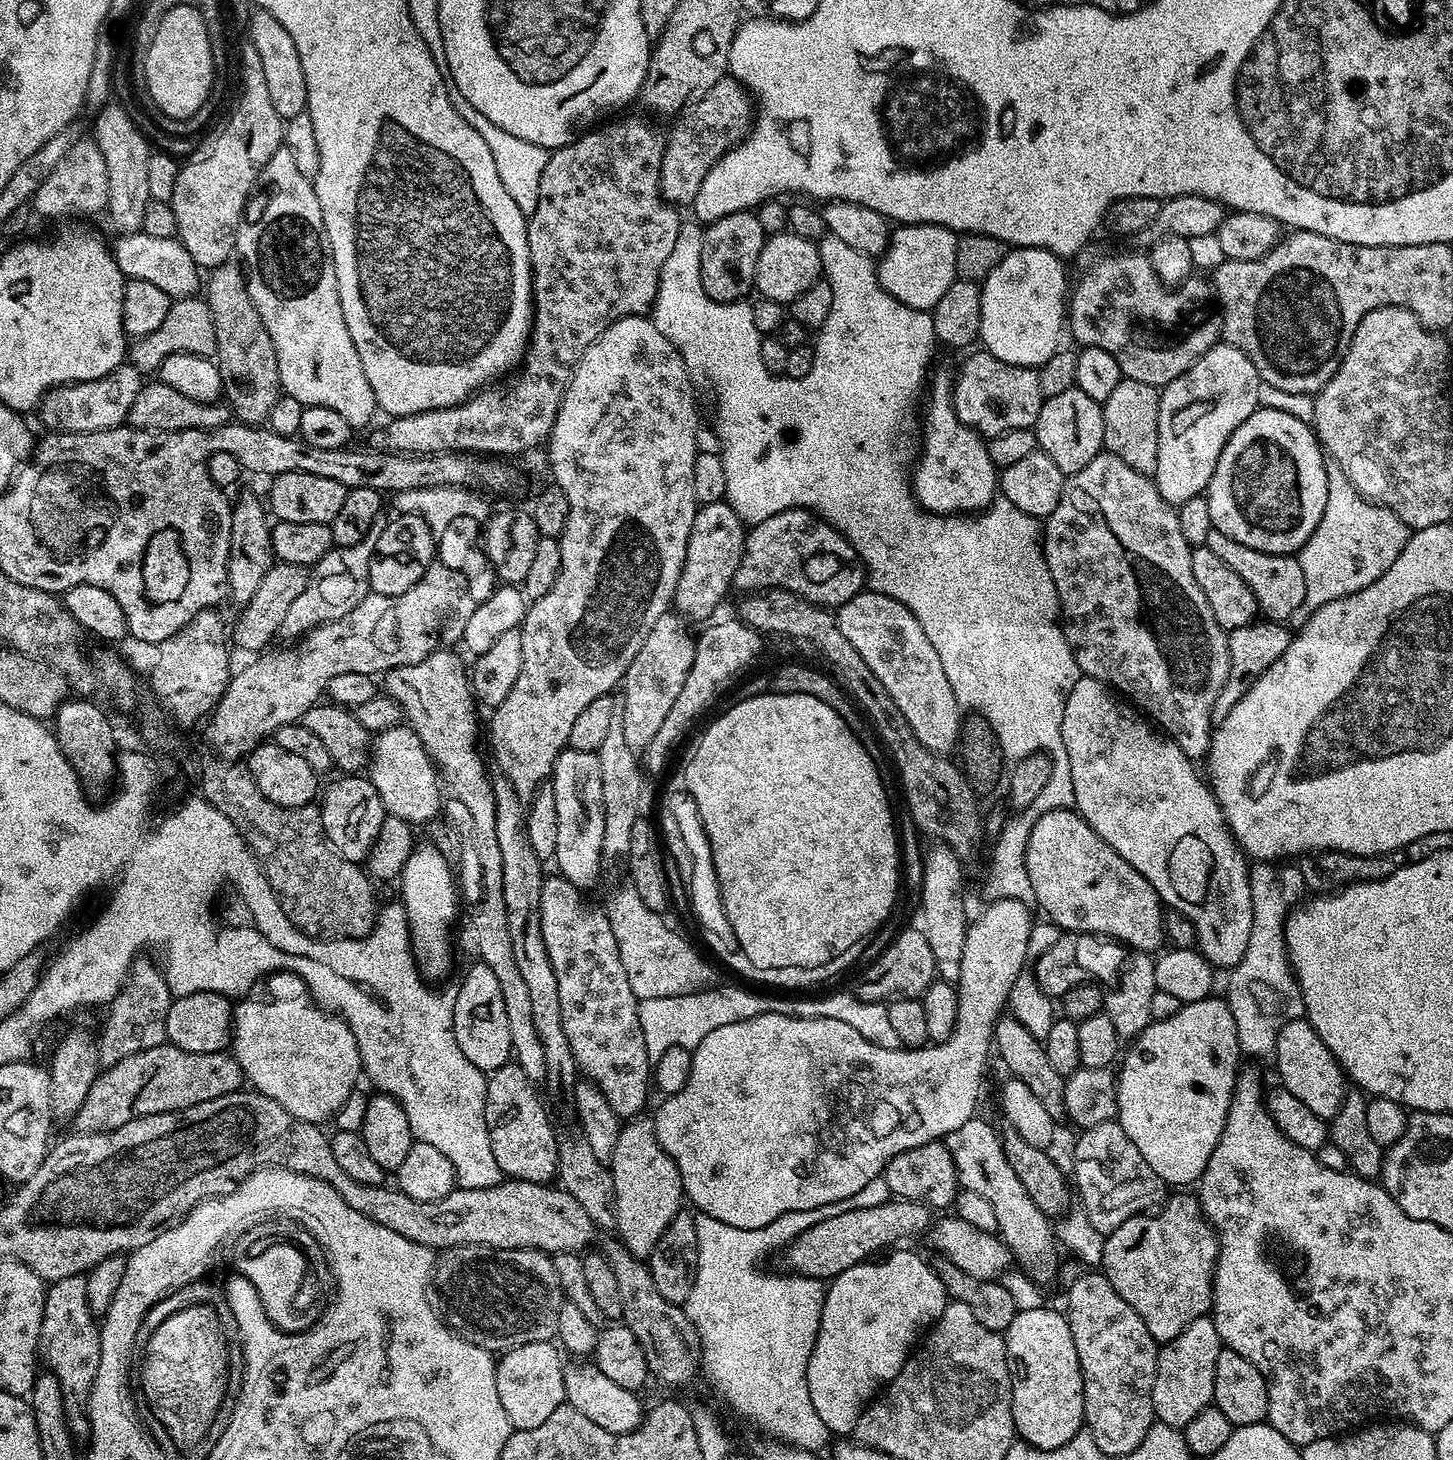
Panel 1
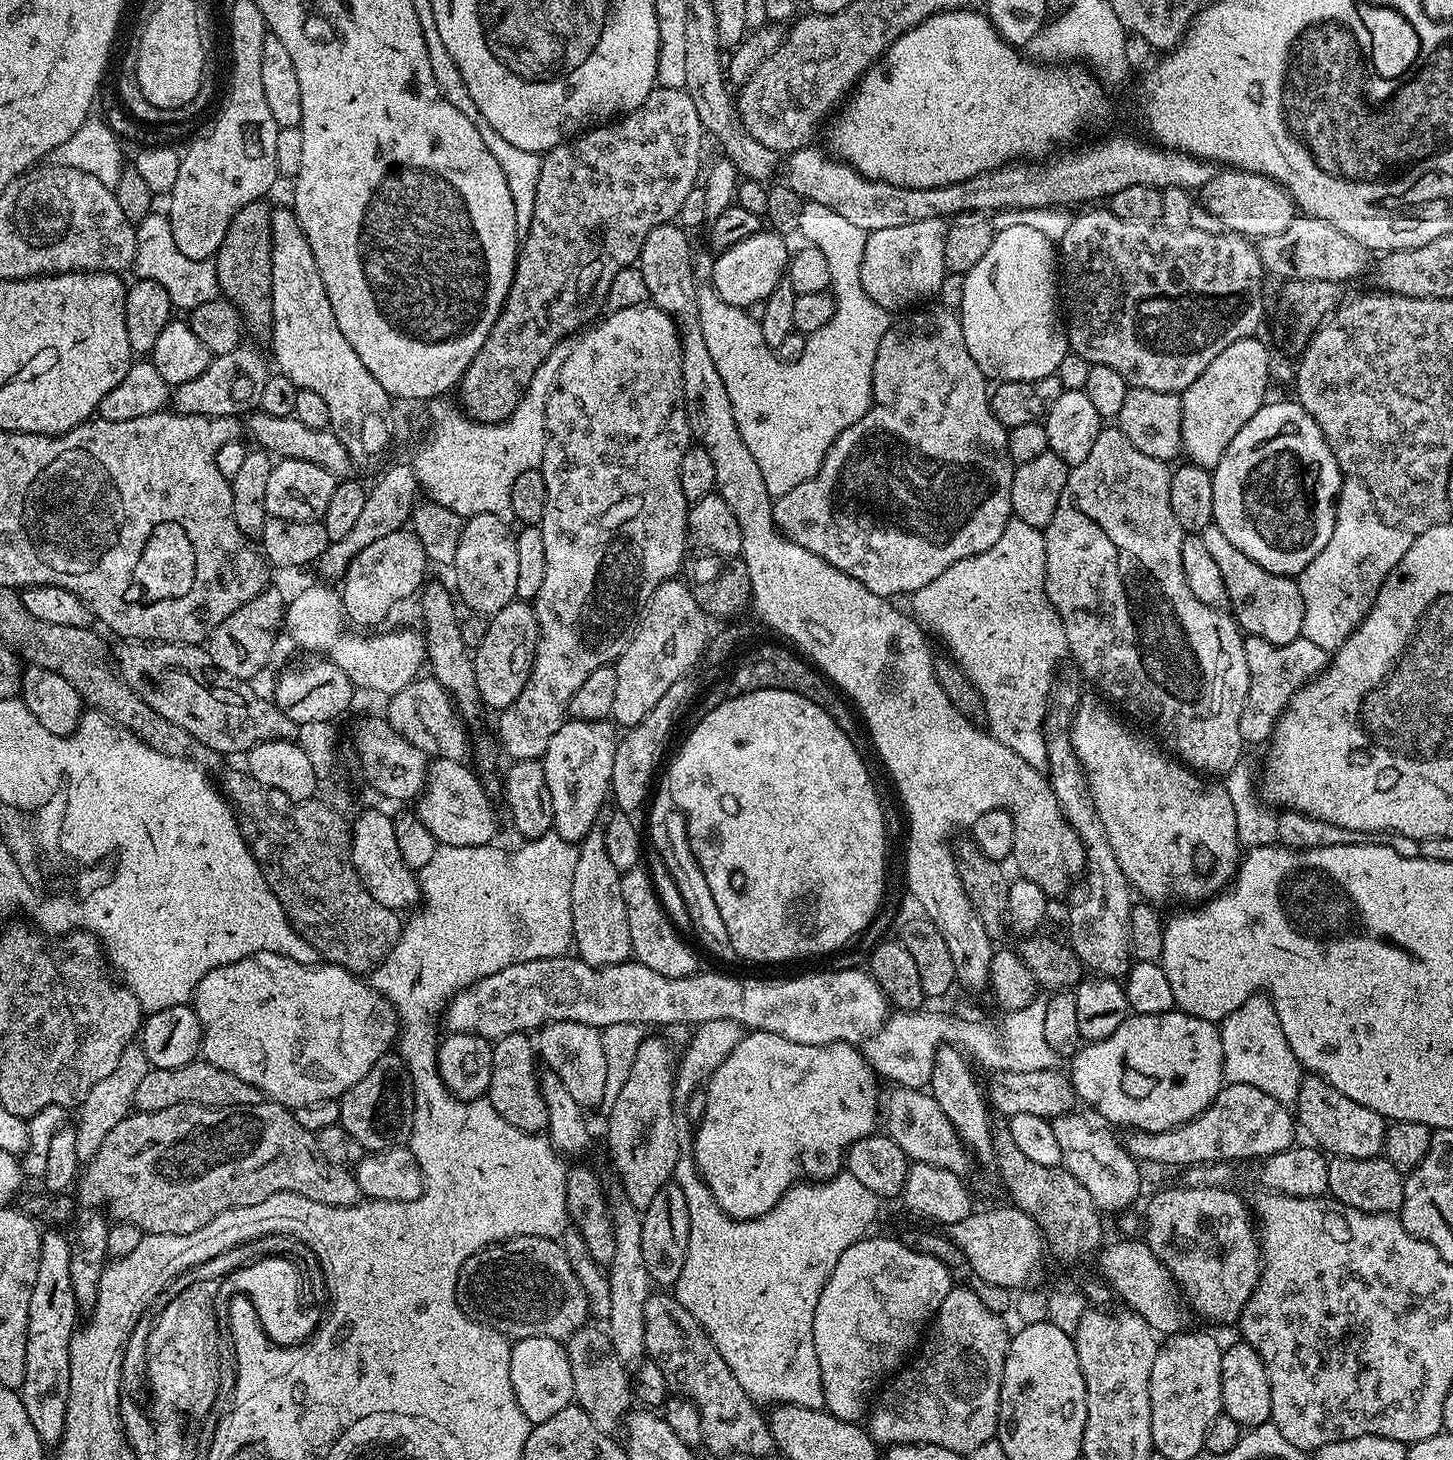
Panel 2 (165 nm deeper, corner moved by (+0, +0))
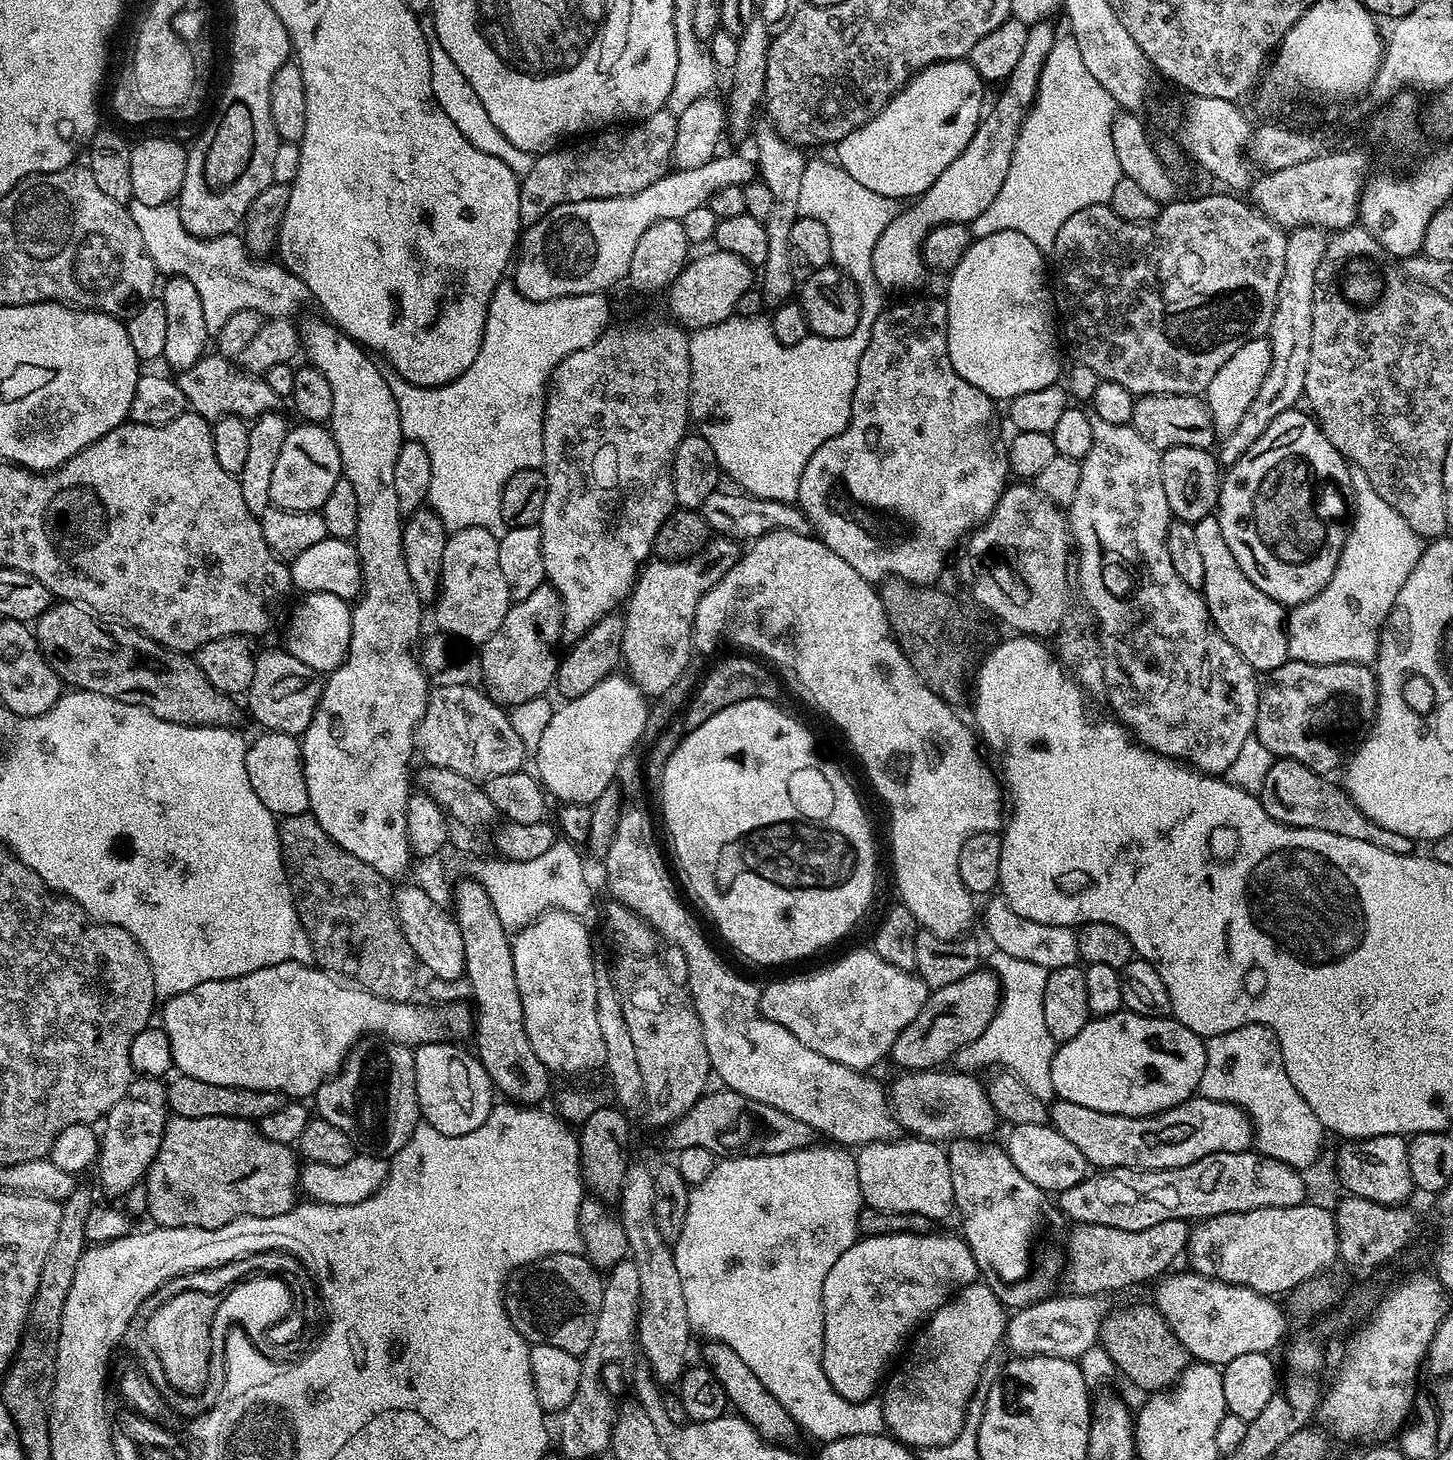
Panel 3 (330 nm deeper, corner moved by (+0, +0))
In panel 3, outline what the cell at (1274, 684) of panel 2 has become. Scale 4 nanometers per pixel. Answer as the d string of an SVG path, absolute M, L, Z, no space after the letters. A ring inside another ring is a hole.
M1290 658L1267 673L1265 680L1268 681L1263 681L1260 690L1254 736L1259 747L1270 750L1273 757L1297 760L1315 772L1332 774L1345 763L1350 749L1375 721L1378 677L1368 664L1311 664Z

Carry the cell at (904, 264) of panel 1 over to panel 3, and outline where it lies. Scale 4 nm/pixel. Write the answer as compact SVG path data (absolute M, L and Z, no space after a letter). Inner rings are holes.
M1041 22L1029 27L1026 47L1014 65L1014 71L1003 81L1001 88L1004 89L996 105L993 108L991 105L981 115L980 125L974 130L970 142L966 142L966 150L962 150L962 154L958 154L958 158L954 158L954 162L950 162L950 166L946 166L946 170L934 178L934 186L904 206L909 208L901 207L890 226L882 230L874 246L874 258L870 261L872 276L882 287L892 292L908 292L919 284L921 287L926 280L926 269L920 251L926 234L943 224L971 225L978 214L982 214L982 210L986 210L986 206L998 198L998 190L1002 190L1002 182L1006 182L1006 170L1010 170L1018 134L1036 101L1042 66L1046 66L1046 58L1057 39L1058 33L1052 22Z

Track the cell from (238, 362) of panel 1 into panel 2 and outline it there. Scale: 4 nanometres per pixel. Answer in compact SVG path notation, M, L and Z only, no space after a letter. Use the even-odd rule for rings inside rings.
M262 199L242 206L242 210L234 214L234 222L230 222L230 230L226 230L226 238L222 238L222 246L216 251L214 257L220 296L230 301L240 311L245 329L264 341L269 339L272 327L272 213L274 208L268 203L267 199Z

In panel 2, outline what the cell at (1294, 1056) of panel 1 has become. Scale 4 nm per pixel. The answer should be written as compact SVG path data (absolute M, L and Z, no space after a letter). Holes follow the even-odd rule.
M1305 1075L1300 1082L1298 1098L1294 1105L1294 1116L1299 1127L1313 1136L1315 1147L1329 1157L1358 1158L1371 1160L1379 1157L1384 1150L1386 1121L1374 1110L1346 1098L1334 1086L1326 1083L1321 1076Z

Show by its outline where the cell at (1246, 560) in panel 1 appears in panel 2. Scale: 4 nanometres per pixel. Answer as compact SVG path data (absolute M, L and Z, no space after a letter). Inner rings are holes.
M1215 526L1205 528L1202 535L1206 550L1210 550L1222 574L1222 582L1226 582L1227 607L1241 633L1257 636L1271 644L1297 640L1304 631L1304 603L1299 583L1293 577L1279 576L1258 566L1254 558L1246 558L1246 554L1242 554L1242 550L1238 550L1238 546L1234 546Z

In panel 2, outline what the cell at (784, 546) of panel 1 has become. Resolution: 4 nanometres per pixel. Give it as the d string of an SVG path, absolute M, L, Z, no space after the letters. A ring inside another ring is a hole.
M932 306L917 307L904 314L909 316L901 315L897 324L896 321L889 323L882 342L878 342L878 354L874 358L872 407L861 420L854 422L833 442L824 464L812 479L794 486L794 490L784 496L775 497L772 506L774 522L787 539L818 554L818 558L842 570L842 574L854 578L862 586L866 586L866 590L885 598L904 595L907 597L918 592L930 586L942 574L946 574L946 570L950 570L950 566L954 566L956 562L990 550L990 546L994 546L994 542L1002 538L1009 520L1013 519L1010 482L1014 465L1008 453L1008 429L992 413L989 381L982 374L982 370L978 370L978 362L970 358L970 350L966 350L966 338L962 334L959 315L953 309L943 306L928 307Z

